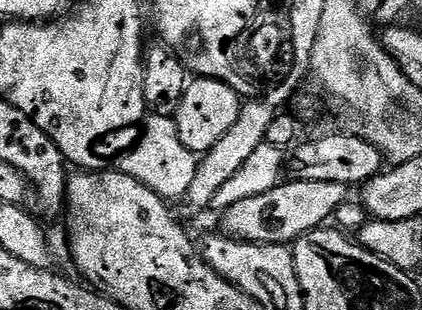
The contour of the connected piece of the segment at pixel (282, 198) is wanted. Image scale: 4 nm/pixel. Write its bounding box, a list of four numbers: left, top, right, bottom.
[223,178,347,245]

